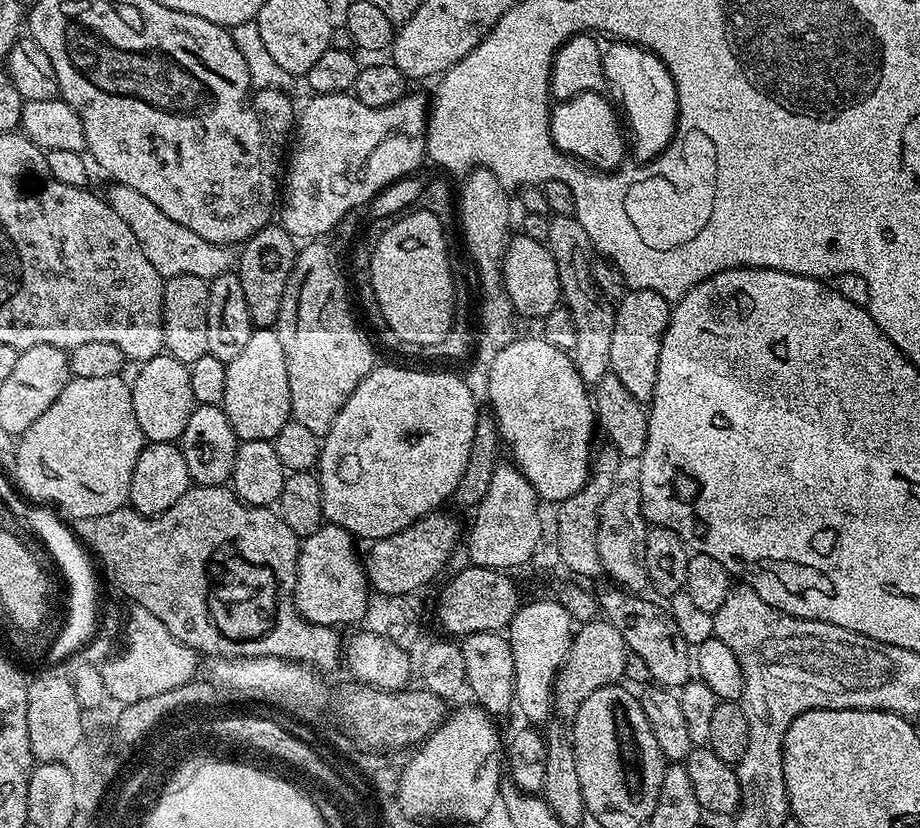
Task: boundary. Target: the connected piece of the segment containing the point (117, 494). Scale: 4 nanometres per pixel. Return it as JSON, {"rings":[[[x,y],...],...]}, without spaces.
{"rings":[[[123,375],[69,379],[62,394],[58,394],[34,426],[27,428],[18,438],[14,448],[14,483],[29,501],[40,506],[63,506],[73,515],[83,518],[110,514],[110,510],[118,510],[128,504],[134,462],[138,462],[138,454],[142,454],[146,441],[142,426],[138,426],[138,418],[134,418],[131,383],[124,379]]]}

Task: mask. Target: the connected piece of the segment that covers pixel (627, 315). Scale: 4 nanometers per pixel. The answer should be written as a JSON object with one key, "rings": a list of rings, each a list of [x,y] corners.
{"rings":[[[634,288],[625,291],[615,310],[614,334],[610,338],[610,372],[618,377],[631,397],[647,405],[652,399],[654,382],[658,378],[658,358],[668,325],[670,302],[654,290]]]}

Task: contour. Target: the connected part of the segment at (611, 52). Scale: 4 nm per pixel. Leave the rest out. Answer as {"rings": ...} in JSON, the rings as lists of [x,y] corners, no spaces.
{"rings":[[[621,40],[611,44],[603,49],[602,56],[606,81],[618,92],[632,132],[630,154],[637,163],[647,163],[668,147],[676,129],[679,108],[673,76],[647,48]]]}

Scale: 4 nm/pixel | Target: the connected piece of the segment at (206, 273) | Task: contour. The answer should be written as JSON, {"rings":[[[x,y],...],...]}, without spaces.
{"rings":[[[118,183],[111,185],[112,189],[106,192],[108,204],[134,230],[134,238],[138,238],[138,246],[142,246],[142,254],[150,258],[150,266],[158,270],[162,277],[181,276],[182,274],[194,274],[198,278],[209,282],[216,276],[229,271],[234,264],[234,252],[231,247],[214,242],[206,242],[206,238],[198,238],[194,230],[186,230],[186,226],[178,226],[174,218],[166,218],[154,202],[150,202],[138,190],[130,190],[130,186],[122,186]]]}

